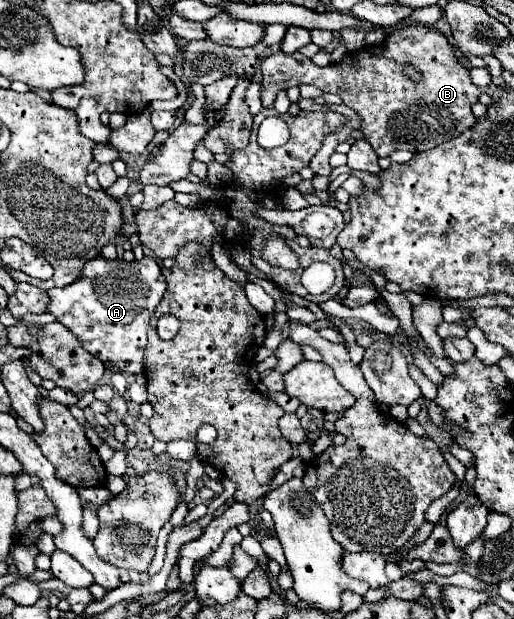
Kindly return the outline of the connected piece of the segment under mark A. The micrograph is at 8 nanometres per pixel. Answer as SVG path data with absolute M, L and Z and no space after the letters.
M103 255L89 259L83 267L81 277L61 289L49 289L47 313L51 313L61 325L65 325L81 343L81 347L97 357L99 361L111 361L115 367L127 373L143 373L143 351L147 345L147 323L151 319L151 311L159 305L163 293L167 289L167 281L161 273L159 263L153 257L143 257L141 261L123 261L123 259L105 259Z

